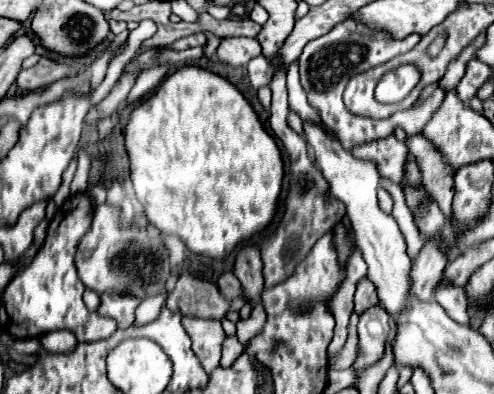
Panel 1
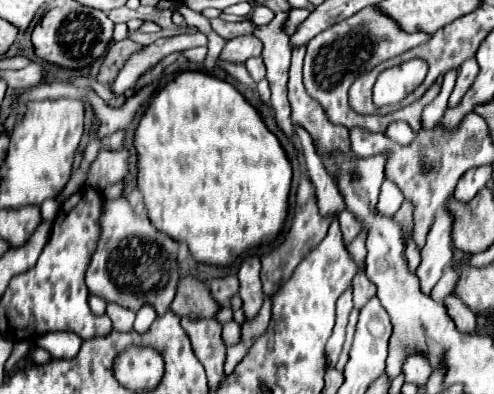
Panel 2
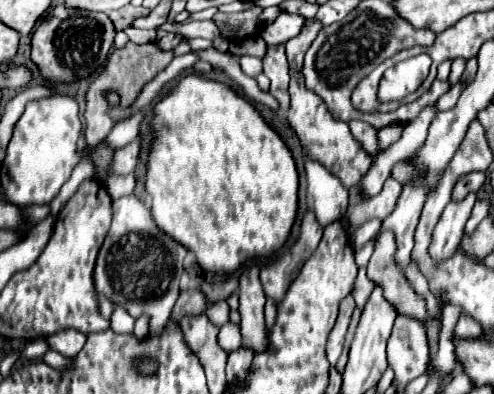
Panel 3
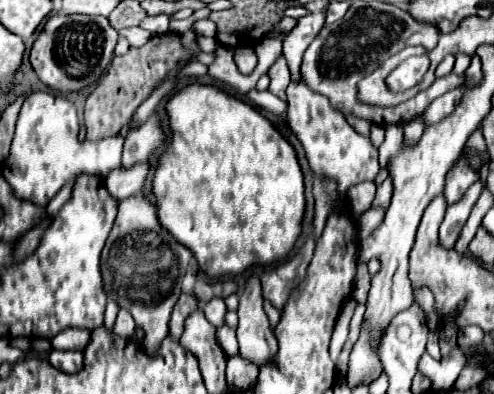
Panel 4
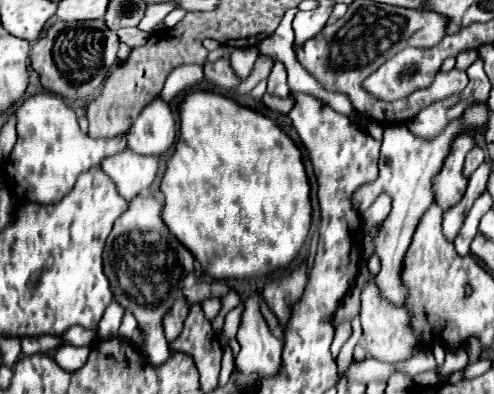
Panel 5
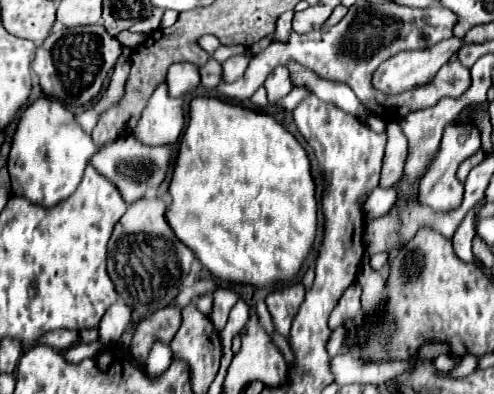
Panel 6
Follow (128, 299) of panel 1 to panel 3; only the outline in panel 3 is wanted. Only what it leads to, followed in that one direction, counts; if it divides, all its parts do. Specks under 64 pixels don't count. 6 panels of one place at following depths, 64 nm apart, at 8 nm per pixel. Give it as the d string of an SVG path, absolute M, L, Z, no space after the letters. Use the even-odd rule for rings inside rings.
M116 308L114 314L112 314L112 320L110 320L110 328L114 332L120 332L120 334L132 334L132 330L134 330L134 318L128 316L126 310Z

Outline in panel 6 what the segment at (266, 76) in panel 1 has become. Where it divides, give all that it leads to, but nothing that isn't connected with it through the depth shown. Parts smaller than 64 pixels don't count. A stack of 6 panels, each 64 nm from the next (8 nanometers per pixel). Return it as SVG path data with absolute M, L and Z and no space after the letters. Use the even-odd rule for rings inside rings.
M244 52L238 56L228 58L226 62L222 62L222 80L224 82L236 82L240 76L244 76L244 68L248 66L248 60L252 58L252 52Z

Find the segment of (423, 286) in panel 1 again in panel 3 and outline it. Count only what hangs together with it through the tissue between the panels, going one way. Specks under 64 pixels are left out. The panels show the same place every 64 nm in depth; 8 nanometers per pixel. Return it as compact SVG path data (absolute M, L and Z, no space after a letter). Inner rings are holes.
M470 192L464 200L450 202L446 206L440 222L436 224L432 244L430 244L430 254L434 260L444 260L452 256L452 252L456 252L476 200L478 200L478 192Z

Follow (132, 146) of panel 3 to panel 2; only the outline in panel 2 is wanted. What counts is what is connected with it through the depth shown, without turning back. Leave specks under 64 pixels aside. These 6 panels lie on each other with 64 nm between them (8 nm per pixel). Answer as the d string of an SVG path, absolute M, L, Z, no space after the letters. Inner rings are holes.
M100 150L98 158L94 160L86 184L92 184L94 188L104 190L112 182L120 182L128 174L128 160L130 152L120 150L120 152L110 152L110 150Z

